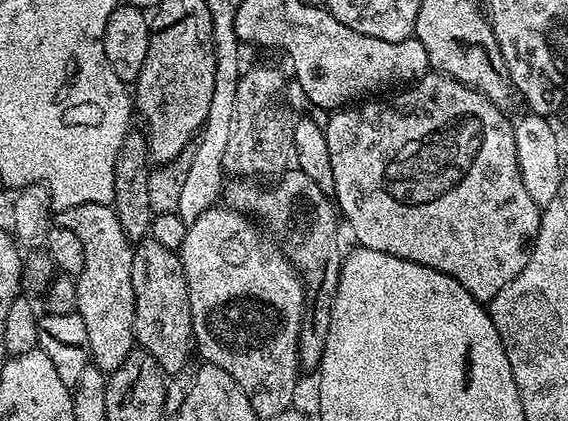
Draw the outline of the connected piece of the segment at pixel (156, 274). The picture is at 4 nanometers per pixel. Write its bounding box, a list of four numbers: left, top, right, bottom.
[131,238,194,374]

